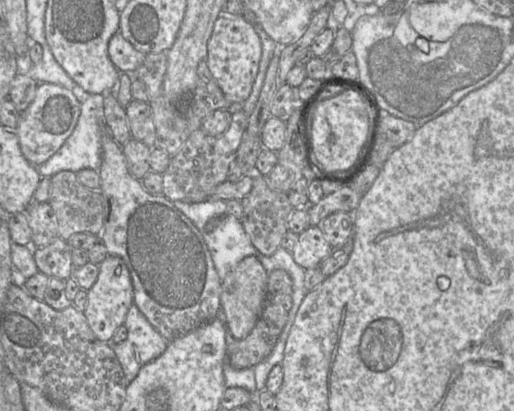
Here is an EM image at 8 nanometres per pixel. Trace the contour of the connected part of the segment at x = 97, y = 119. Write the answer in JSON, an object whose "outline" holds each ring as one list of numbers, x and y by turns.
{"outline":[[85,94,84,97,79,99,81,112,76,127,54,155,37,166,37,171,41,177,52,178,55,174,63,170,76,173,86,168,95,171,100,169,102,163,101,138,104,132,103,96,104,95]]}

